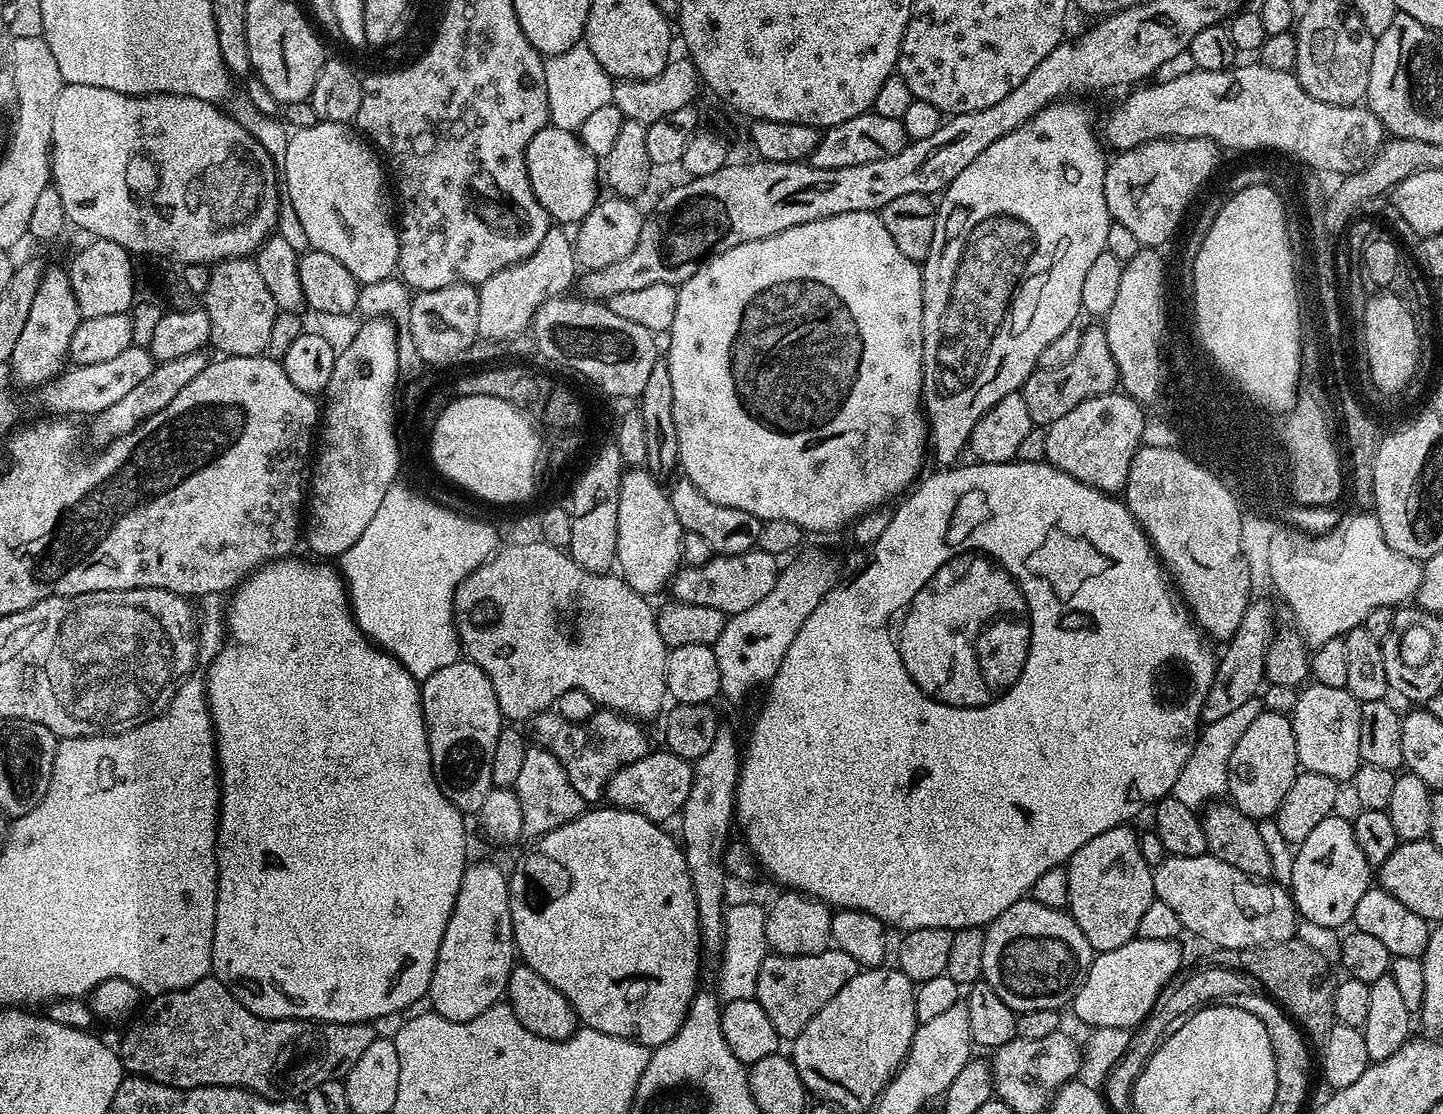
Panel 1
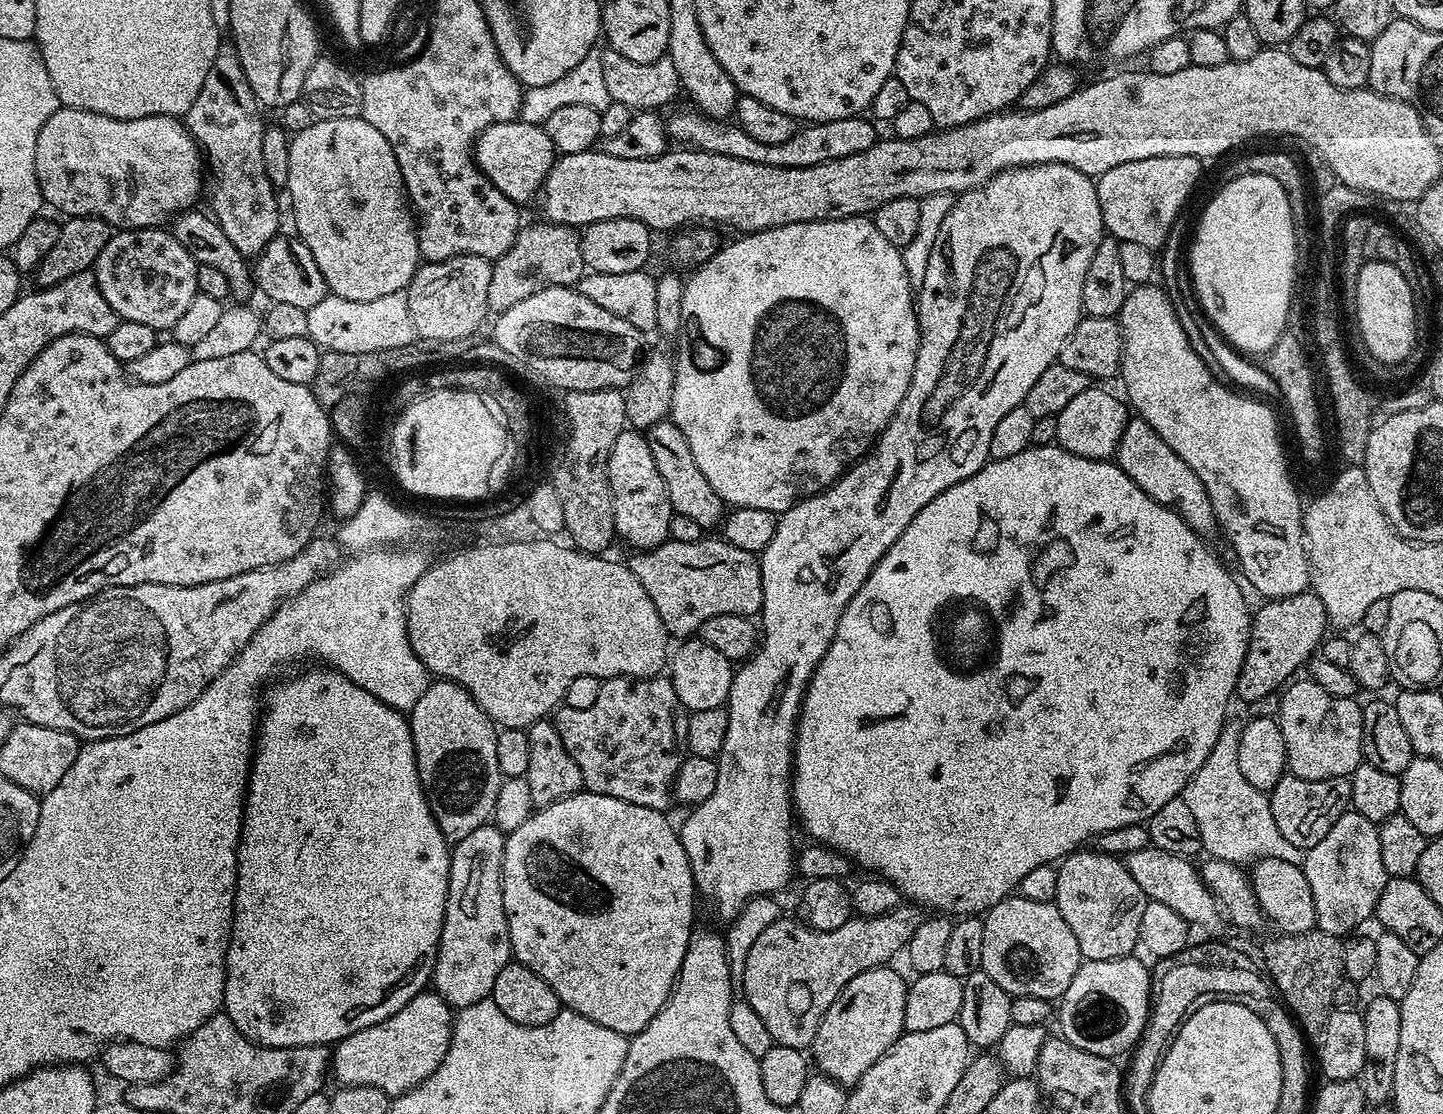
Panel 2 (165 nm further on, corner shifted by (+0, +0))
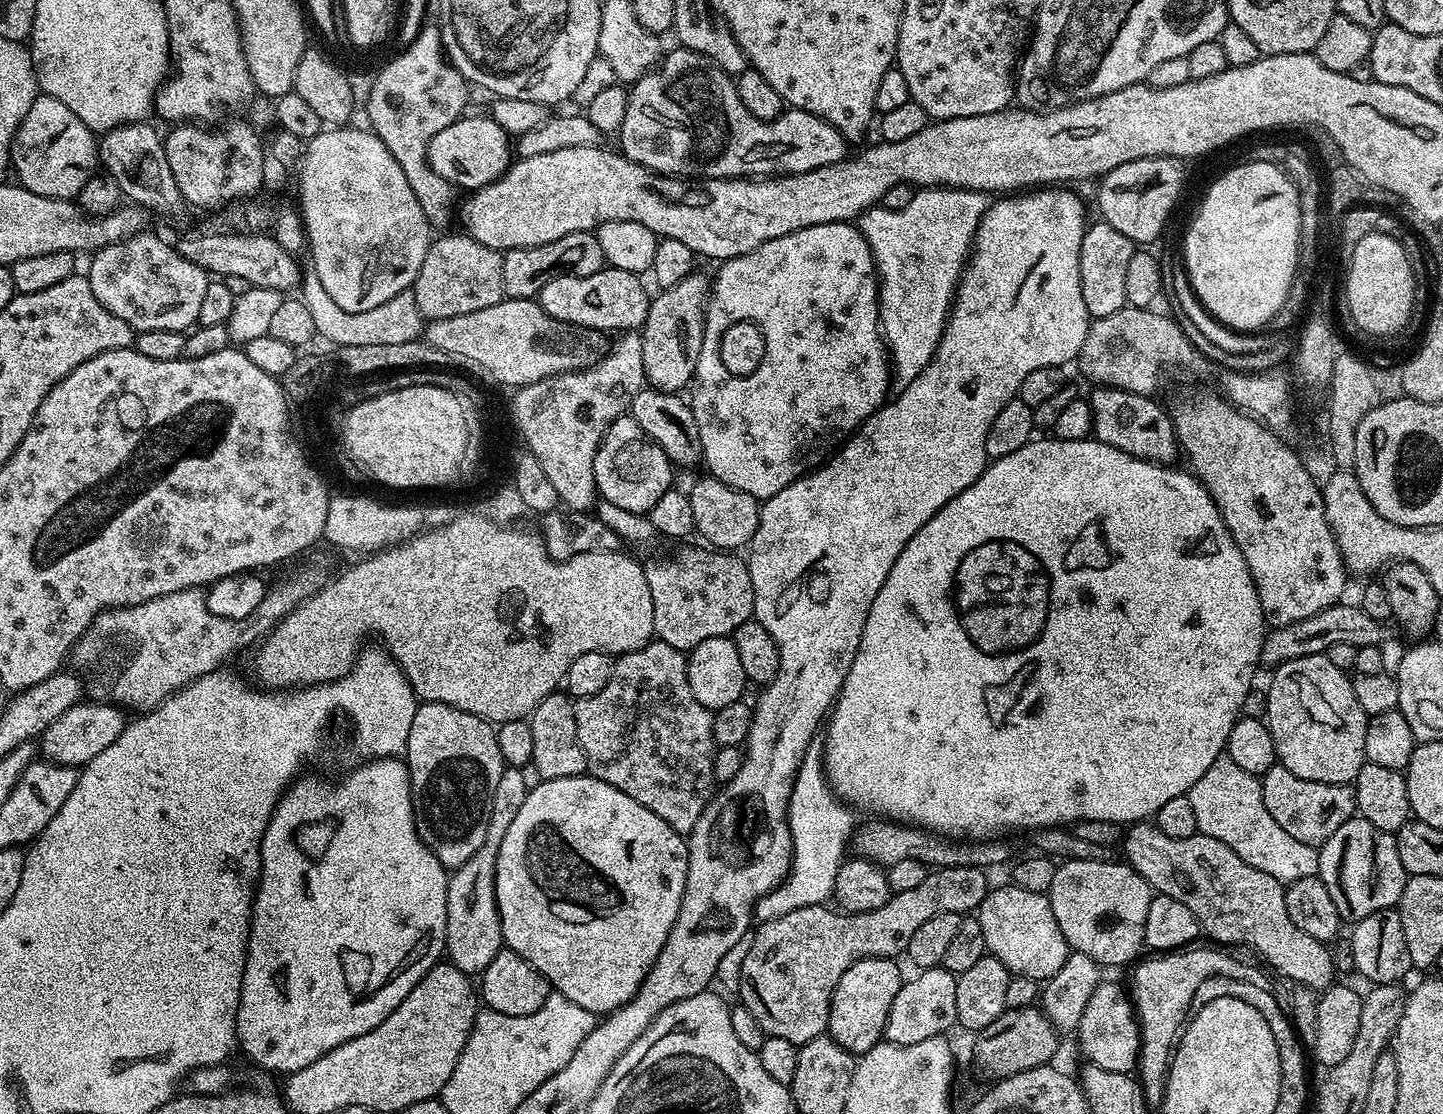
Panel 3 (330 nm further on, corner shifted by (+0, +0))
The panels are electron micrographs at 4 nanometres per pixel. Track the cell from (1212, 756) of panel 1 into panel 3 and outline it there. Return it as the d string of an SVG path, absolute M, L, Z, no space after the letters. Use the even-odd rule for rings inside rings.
M1226 754L1219 756L1214 766L1194 782L1187 795L1190 806L1194 806L1194 818L1198 818L1197 833L1226 842L1242 862L1254 866L1254 870L1262 870L1262 874L1270 874L1270 878L1285 886L1317 875L1320 871L1317 845L1298 842L1298 838L1286 834L1286 830L1274 822L1270 810L1266 810L1266 802L1262 802L1260 782L1261 777L1246 774L1242 766L1234 763L1234 758Z

